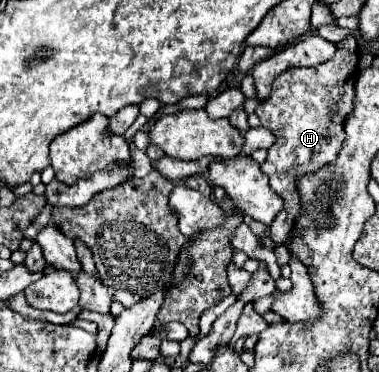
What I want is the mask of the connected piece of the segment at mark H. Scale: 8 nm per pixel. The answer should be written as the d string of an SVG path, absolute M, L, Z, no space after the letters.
M347 37L337 43L337 53L333 59L317 67L293 67L281 73L273 81L273 91L269 99L259 101L255 115L261 119L261 127L267 127L275 135L275 143L267 149L267 159L261 165L261 171L269 177L269 185L277 191L285 207L275 217L271 237L275 245L281 245L297 215L301 213L301 197L297 193L297 179L319 171L321 167L335 163L341 145L345 141L345 119L353 111L355 101L355 83L359 75L359 45L355 37Z

